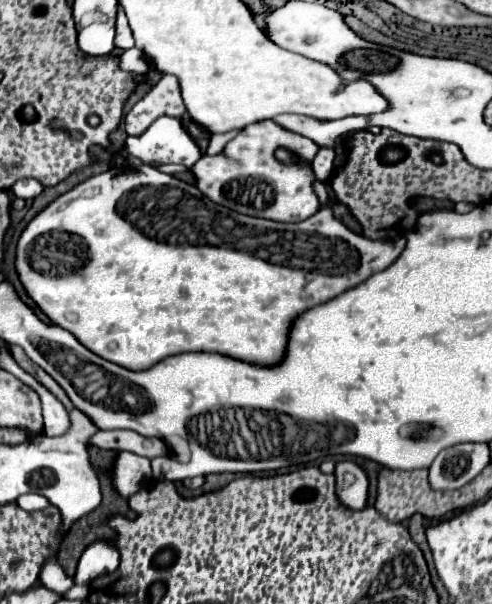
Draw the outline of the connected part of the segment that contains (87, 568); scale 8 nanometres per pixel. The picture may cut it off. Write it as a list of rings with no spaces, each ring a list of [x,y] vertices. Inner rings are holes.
[[[99,539],[93,541],[83,553],[77,563],[75,571],[75,585],[89,585],[93,579],[113,573],[119,567],[119,549],[113,541]]]

